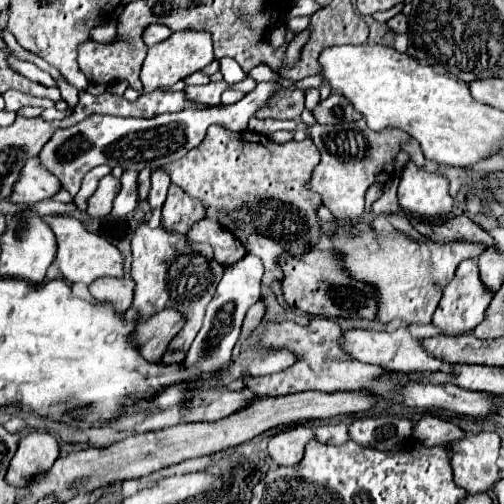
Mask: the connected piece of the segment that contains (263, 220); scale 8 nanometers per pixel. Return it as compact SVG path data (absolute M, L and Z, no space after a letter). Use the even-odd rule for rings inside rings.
M212 124L206 138L188 152L188 160L166 164L164 172L172 184L204 204L210 220L220 222L232 234L238 236L240 222L244 222L244 238L250 254L262 258L266 270L274 270L280 254L304 254L322 236L318 220L322 200L308 188L318 162L320 152L310 138L276 144L264 134L250 130L232 132Z

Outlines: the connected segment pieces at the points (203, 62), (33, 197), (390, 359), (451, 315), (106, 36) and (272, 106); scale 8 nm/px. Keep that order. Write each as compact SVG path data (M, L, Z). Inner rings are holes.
M182 30L174 32L168 40L158 42L148 48L148 56L144 60L144 90L152 92L158 86L172 86L178 80L202 70L214 60L212 54L212 34L206 30Z
M32 158L22 168L22 174L14 186L10 200L14 200L16 204L18 202L20 204L34 204L34 202L52 198L60 188L62 186L60 186L58 178L54 178L50 172L42 170L42 166L38 166L38 158Z
M398 328L394 334L390 332L374 332L374 330L346 330L342 332L342 338L338 340L342 350L346 350L352 358L366 362L366 364L376 364L388 370L398 370L398 372L418 372L418 370L450 370L450 364L426 354L420 346L418 338L412 338L408 328Z
M464 260L458 266L456 276L450 282L450 286L446 286L442 302L440 302L438 310L434 312L432 324L438 330L442 330L446 336L460 336L464 332L472 332L484 320L484 314L486 314L486 308L488 308L490 300L492 300L492 294L482 286L482 282L478 278L476 262L474 260Z
M114 20L92 29L90 38L100 43L114 42L117 37L117 27Z
M280 88L274 98L266 104L264 110L258 110L256 118L278 118L278 120L294 120L304 110L304 92Z

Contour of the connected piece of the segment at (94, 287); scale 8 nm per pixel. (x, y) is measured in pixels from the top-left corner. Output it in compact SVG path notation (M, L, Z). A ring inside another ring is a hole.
M98 278L90 284L90 294L98 302L110 302L116 312L126 312L134 300L134 280L132 278Z

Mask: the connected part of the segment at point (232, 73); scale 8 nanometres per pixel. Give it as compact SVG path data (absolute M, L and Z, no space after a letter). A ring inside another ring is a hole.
M220 58L218 62L220 62L220 72L228 84L236 84L248 76L234 58Z

